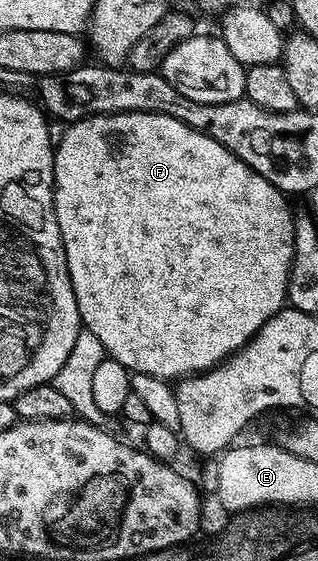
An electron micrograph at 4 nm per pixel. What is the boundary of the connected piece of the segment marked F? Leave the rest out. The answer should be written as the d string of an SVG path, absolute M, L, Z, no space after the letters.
M119 113L118 115L90 115L88 119L79 119L68 124L62 139L58 138L53 152L53 208L55 217L59 221L59 233L61 234L61 244L67 257L67 269L71 277L71 285L75 293L75 301L79 305L81 322L84 330L90 331L99 339L104 347L104 354L123 365L125 370L132 373L150 374L151 377L157 377L166 381L180 381L186 377L197 377L202 373L208 373L217 366L218 363L225 362L232 357L236 351L240 351L249 338L255 334L258 329L264 325L268 319L275 317L283 310L287 303L287 285L289 284L289 270L293 260L293 217L294 212L289 211L290 200L275 185L271 185L259 173L255 173L239 157L235 157L219 141L183 125L183 121L175 121L175 117L167 117L159 113Z

